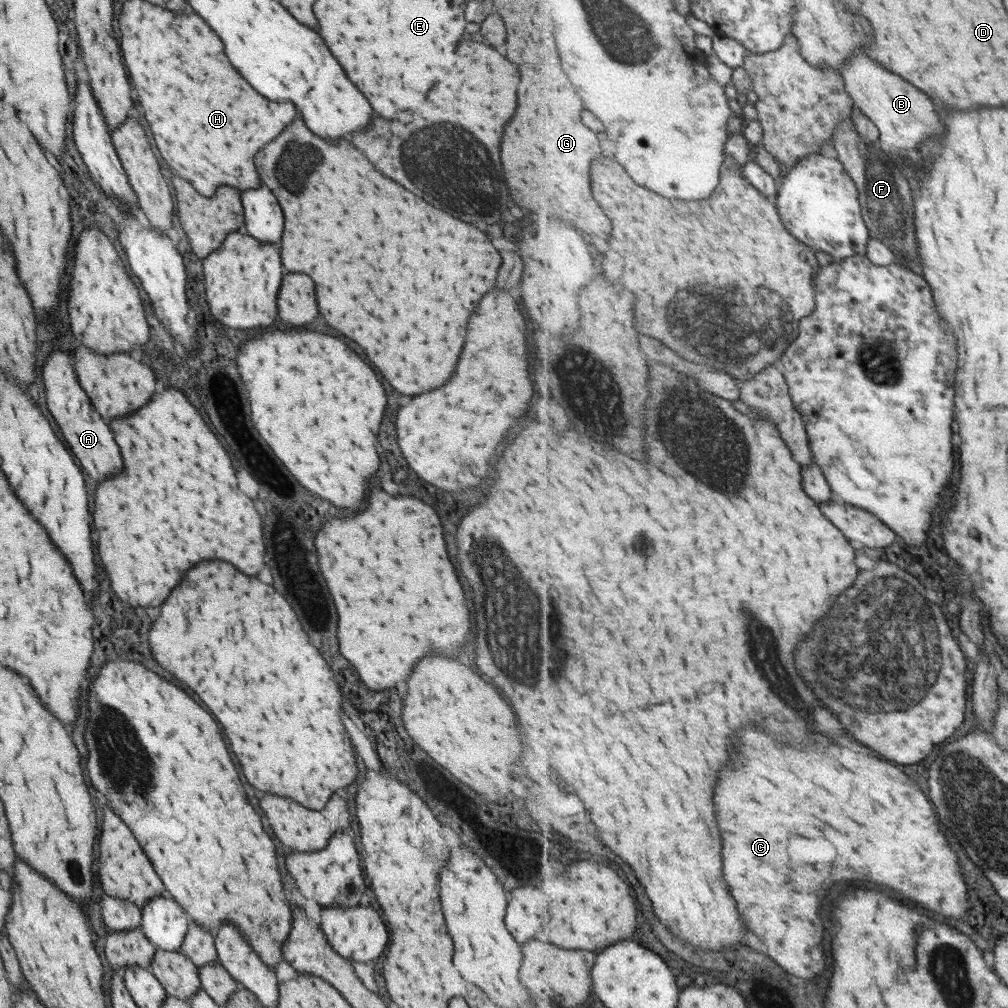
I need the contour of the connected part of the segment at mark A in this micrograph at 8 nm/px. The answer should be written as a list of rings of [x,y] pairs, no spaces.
[[[51,352],[42,366],[42,382],[45,390],[45,404],[54,424],[61,432],[60,438],[67,449],[79,460],[80,468],[93,480],[99,482],[121,470],[119,450],[111,438],[109,428],[103,424],[89,402],[89,397],[77,382],[71,356],[63,352]]]

